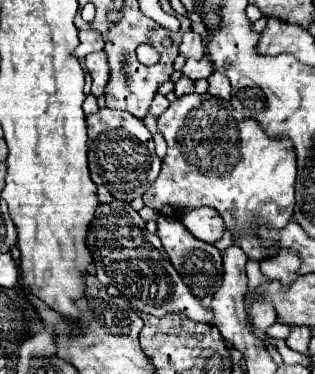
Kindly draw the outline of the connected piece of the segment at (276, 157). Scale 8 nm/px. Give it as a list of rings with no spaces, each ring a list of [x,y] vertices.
[[[190,93],[178,97],[158,119],[158,131],[168,143],[168,153],[162,159],[162,171],[158,179],[142,197],[146,207],[156,209],[166,217],[176,217],[178,213],[186,213],[198,207],[194,187],[204,187],[204,205],[214,207],[224,217],[226,227],[228,231],[232,231],[236,245],[240,245],[250,259],[262,261],[264,247],[256,237],[256,227],[284,227],[292,219],[296,181],[296,155],[292,151],[292,141],[288,141],[288,137],[268,137],[268,133],[264,133],[264,129],[260,129],[254,119],[238,117],[236,109],[232,109],[228,101],[212,97],[210,93]]]

